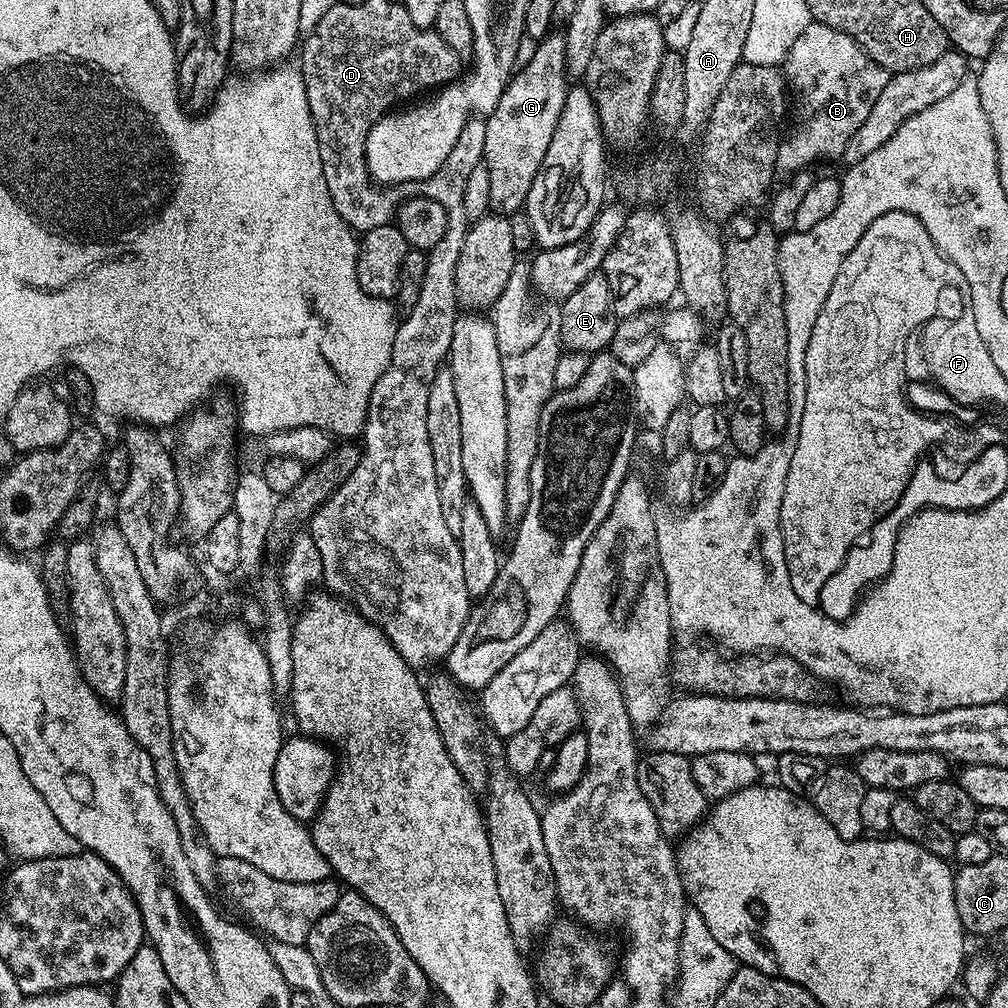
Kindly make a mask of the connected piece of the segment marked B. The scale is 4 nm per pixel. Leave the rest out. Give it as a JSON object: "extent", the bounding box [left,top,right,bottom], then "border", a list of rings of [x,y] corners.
{"extent":[776,22,890,173],"border":[[[815,22],[798,34],[782,71],[790,93],[790,123],[778,146],[776,166],[781,173],[800,172],[819,160],[839,161],[846,142],[866,122],[870,110],[874,110],[874,102],[878,102],[878,94],[882,94],[890,79],[889,73],[871,60],[852,37]]]}

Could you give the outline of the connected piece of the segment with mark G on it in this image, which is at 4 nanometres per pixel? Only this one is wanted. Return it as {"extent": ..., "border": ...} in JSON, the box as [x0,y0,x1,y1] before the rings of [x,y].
{"extent":[484,34,570,214],"border":[[[549,34],[533,48],[536,49],[533,50],[532,57],[525,64],[523,61],[522,67],[509,80],[502,98],[498,98],[498,106],[494,106],[492,113],[484,120],[486,126],[484,163],[490,170],[492,208],[500,214],[521,211],[532,188],[537,187],[536,175],[540,173],[542,158],[546,158],[546,150],[550,150],[550,138],[554,138],[554,126],[558,126],[558,118],[562,118],[562,106],[566,106],[566,94],[570,87],[566,41],[563,35]]]}

